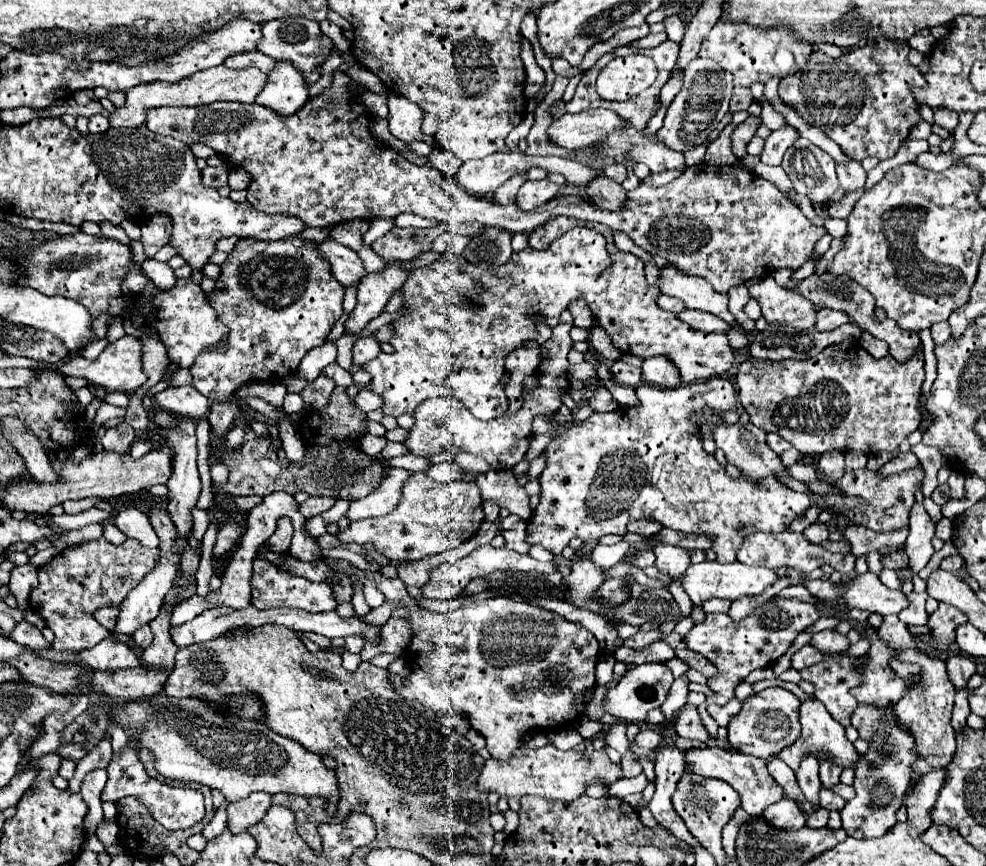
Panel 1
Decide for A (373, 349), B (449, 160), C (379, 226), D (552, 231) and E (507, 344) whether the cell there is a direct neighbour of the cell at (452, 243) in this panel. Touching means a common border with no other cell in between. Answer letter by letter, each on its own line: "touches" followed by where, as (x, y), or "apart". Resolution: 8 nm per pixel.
A: apart
B: apart
C: apart
D: apart
E: touches (453, 253)

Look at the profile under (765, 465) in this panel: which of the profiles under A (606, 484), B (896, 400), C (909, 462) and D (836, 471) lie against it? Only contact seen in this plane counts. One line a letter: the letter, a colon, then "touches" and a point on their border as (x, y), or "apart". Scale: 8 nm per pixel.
A: touches (761, 478)
B: touches (758, 426)
C: apart
D: apart

